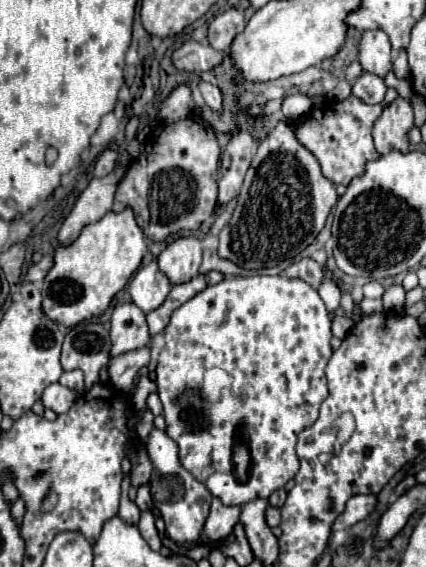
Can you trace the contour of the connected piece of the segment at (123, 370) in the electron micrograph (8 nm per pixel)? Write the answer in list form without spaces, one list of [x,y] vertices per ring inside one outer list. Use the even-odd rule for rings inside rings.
[[[141,347],[117,357],[111,357],[107,373],[109,373],[109,381],[119,389],[129,393],[133,389],[133,377],[137,375],[137,371],[141,367],[145,367],[151,359],[151,351],[149,347]]]

